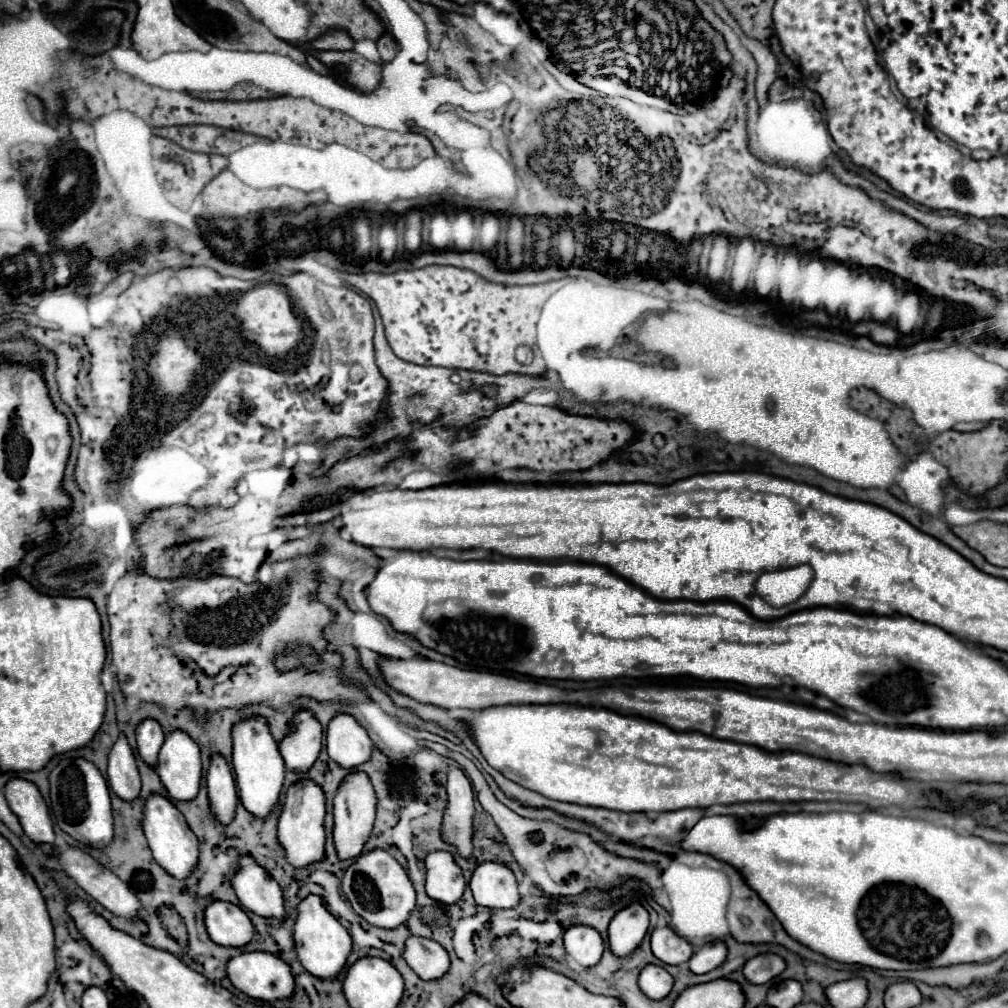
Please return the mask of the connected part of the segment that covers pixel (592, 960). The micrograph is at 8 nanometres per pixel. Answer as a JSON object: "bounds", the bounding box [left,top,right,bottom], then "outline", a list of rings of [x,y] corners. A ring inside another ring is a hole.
{"bounds":[565,924,605,966],"outline":[[[577,924],[565,932],[565,950],[581,966],[595,966],[605,950],[603,938],[595,928]]]}

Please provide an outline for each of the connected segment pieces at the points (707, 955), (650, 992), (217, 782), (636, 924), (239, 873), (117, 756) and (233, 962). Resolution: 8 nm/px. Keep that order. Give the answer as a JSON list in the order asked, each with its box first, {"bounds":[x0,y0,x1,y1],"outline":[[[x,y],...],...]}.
[{"bounds":[689,940,727,974],"outline":[[[721,940],[709,942],[709,944],[705,944],[703,948],[699,948],[691,956],[689,968],[695,974],[705,974],[705,972],[721,966],[725,962],[725,958],[727,958],[727,946],[725,946],[725,942],[721,942]]]},{"bounds":[639,964,673,1000],"outline":[[[647,964],[639,974],[639,988],[653,1000],[663,1000],[673,988],[673,976],[657,964]]]},{"bounds":[207,754,237,824],"outline":[[[221,754],[211,756],[207,770],[207,788],[213,814],[221,824],[229,824],[235,816],[235,804],[237,804],[235,778],[227,760]]]},{"bounds":[609,902,649,956],"outline":[[[633,902],[619,910],[609,924],[609,946],[615,956],[629,956],[649,930],[649,912],[643,904]]]},{"bounds":[231,856,285,918],"outline":[[[239,856],[231,886],[245,910],[265,918],[281,918],[285,914],[279,884],[251,856]]]},{"bounds":[107,734,141,800],"outline":[[[119,734],[117,742],[113,744],[113,748],[109,752],[107,776],[109,776],[109,784],[111,784],[113,792],[119,798],[123,798],[123,800],[137,798],[137,794],[141,790],[141,780],[139,780],[139,772],[135,766],[133,750],[131,750],[125,734]]]},{"bounds":[227,952,295,1002],"outline":[[[241,952],[233,956],[227,962],[227,976],[237,990],[265,1002],[289,998],[295,988],[289,964],[267,952]]]}]

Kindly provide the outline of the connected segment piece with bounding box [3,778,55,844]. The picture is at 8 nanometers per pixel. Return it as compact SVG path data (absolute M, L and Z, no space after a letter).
M11 778L5 788L3 794L9 802L9 808L17 814L25 834L33 840L33 842L51 842L55 840L53 834L53 822L49 818L49 810L47 804L39 792L39 788L25 780L25 778Z

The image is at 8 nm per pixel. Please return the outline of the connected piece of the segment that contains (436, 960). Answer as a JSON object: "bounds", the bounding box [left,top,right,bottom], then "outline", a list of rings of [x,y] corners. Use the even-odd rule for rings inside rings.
{"bounds":[403,936,451,980],"outline":[[[409,936],[405,940],[403,958],[411,966],[411,970],[423,980],[441,978],[449,970],[449,964],[451,964],[441,944],[421,936]]]}

